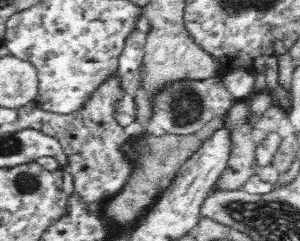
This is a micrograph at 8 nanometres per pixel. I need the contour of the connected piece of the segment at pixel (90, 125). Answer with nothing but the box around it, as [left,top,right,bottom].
[17,74,132,205]

